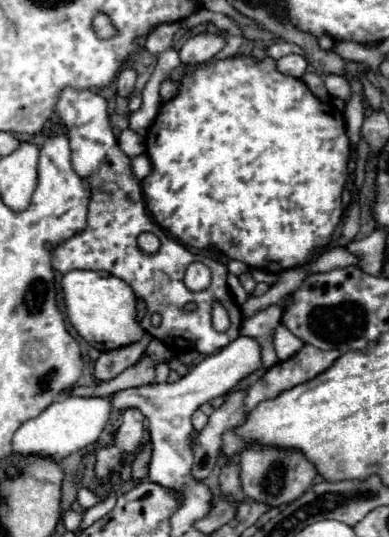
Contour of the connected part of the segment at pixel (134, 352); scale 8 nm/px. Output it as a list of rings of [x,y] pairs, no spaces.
[[[146,333],[145,336],[132,345],[126,345],[114,351],[104,351],[98,361],[94,363],[94,377],[98,381],[110,381],[128,367],[134,365],[145,353],[148,343],[153,337]]]

